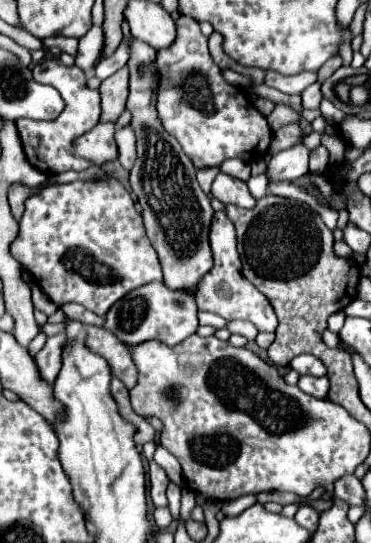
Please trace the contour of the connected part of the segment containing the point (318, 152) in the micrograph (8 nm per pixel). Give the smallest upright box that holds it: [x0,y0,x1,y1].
[309,145,329,173]

